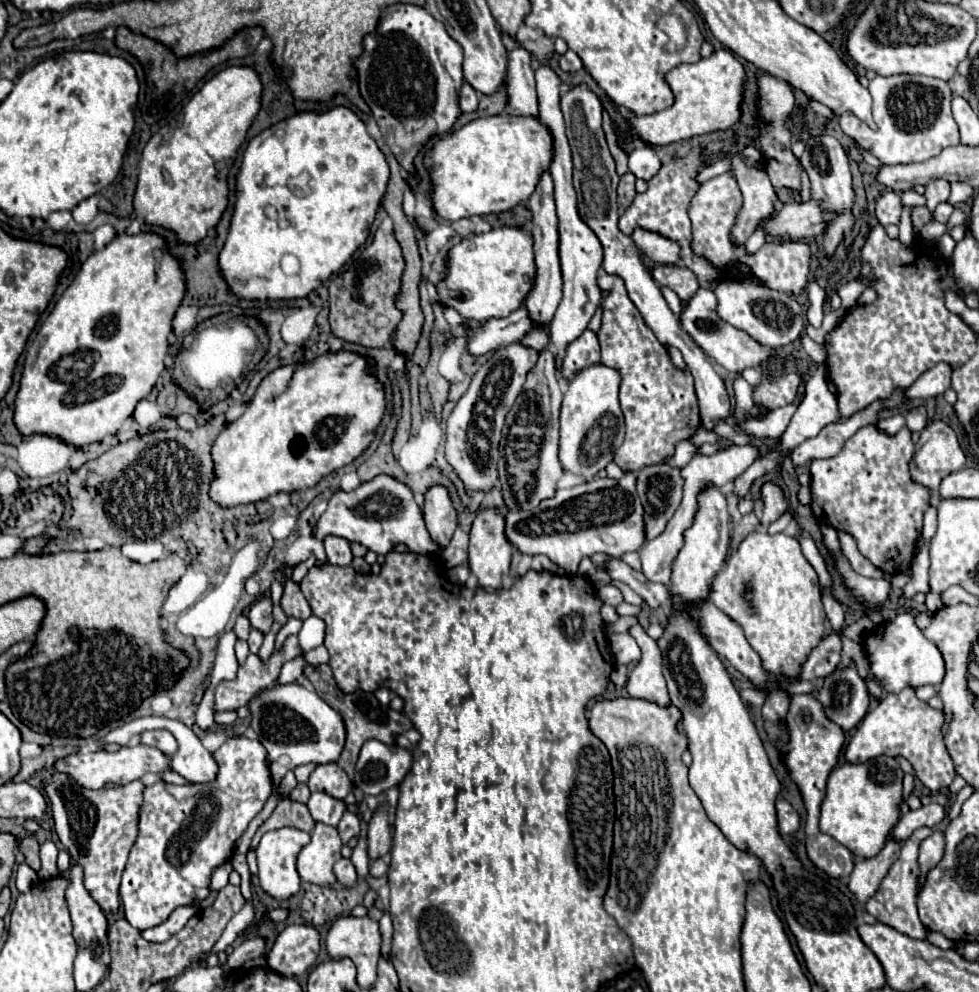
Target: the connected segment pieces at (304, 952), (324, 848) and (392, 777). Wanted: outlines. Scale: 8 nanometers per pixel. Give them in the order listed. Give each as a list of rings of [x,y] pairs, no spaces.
[[[286,926],[272,950],[268,952],[268,968],[280,976],[302,976],[320,954],[320,934],[312,926]]]
[[[318,822],[312,840],[298,854],[300,878],[310,884],[334,884],[336,876],[332,866],[342,858],[340,846],[342,842],[336,828]]]
[[[368,740],[356,764],[354,786],[366,796],[378,796],[392,786],[398,786],[408,774],[412,756],[400,746],[386,746],[378,740]]]

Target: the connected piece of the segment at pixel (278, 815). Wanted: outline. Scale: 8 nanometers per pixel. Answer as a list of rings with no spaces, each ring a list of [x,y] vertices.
[[[284,798],[284,800],[276,806],[274,814],[258,828],[258,832],[256,832],[253,837],[250,848],[254,850],[257,848],[260,836],[262,836],[264,832],[276,830],[276,828],[284,828],[284,826],[292,826],[292,828],[300,828],[300,830],[306,830],[306,832],[308,832],[308,830],[314,828],[314,820],[312,820],[310,812],[306,810],[306,806],[304,806],[302,802]]]

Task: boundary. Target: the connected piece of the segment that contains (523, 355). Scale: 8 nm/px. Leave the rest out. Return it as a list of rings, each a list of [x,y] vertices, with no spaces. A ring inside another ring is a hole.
[[[510,344],[506,348],[500,348],[484,366],[480,366],[470,382],[468,392],[452,410],[446,430],[446,460],[458,472],[468,492],[488,492],[494,486],[496,464],[500,458],[498,442],[504,418],[512,408],[516,396],[520,394],[526,374],[534,364],[536,352],[532,348],[526,348],[522,344]]]

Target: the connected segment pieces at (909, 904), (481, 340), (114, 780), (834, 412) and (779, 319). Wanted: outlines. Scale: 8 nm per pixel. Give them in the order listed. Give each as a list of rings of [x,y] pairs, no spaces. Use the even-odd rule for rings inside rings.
[[[918,828],[916,832],[912,832],[912,836],[904,842],[902,846],[902,854],[900,858],[892,864],[890,872],[886,874],[886,878],[882,880],[878,892],[866,902],[866,912],[872,914],[878,922],[908,934],[910,938],[926,938],[926,928],[918,918],[918,910],[916,910],[916,878],[918,878],[918,846],[922,840],[926,840],[932,834],[930,828]]]
[[[522,306],[512,314],[508,314],[506,318],[492,318],[484,322],[480,328],[476,328],[468,348],[476,356],[486,354],[508,342],[518,342],[530,328],[532,328],[532,322],[528,318],[526,308]]]
[[[140,744],[140,746],[134,746],[134,748],[122,746],[116,752],[106,752],[106,750],[82,752],[82,754],[76,752],[76,754],[70,754],[66,758],[58,760],[56,770],[66,772],[68,776],[72,776],[84,788],[116,788],[116,786],[140,780],[148,772],[162,774],[166,770],[172,770],[172,764],[170,764],[170,756],[164,756],[164,752],[160,752],[158,748]]]
[[[818,364],[818,368],[812,372],[812,378],[806,382],[804,398],[802,398],[802,402],[798,404],[798,410],[794,412],[794,416],[792,416],[792,420],[790,420],[788,428],[784,430],[784,434],[778,438],[778,442],[776,442],[766,454],[762,454],[744,474],[740,474],[740,476],[734,480],[734,490],[732,490],[732,494],[734,494],[736,498],[744,498],[744,496],[750,492],[752,484],[754,484],[758,478],[766,476],[768,472],[772,472],[772,470],[780,464],[780,460],[782,460],[782,456],[784,456],[786,452],[792,452],[792,448],[796,448],[796,446],[800,446],[804,440],[816,436],[824,426],[834,424],[836,420],[846,420],[846,418],[840,416],[836,396],[828,390],[828,368],[826,368],[826,364]]]
[[[724,280],[714,290],[718,298],[718,316],[732,324],[738,330],[744,330],[750,334],[756,342],[768,346],[768,348],[782,348],[788,344],[798,342],[800,334],[806,330],[806,310],[796,302],[796,298],[776,292],[770,288],[754,286],[750,282],[736,282],[736,280]]]

